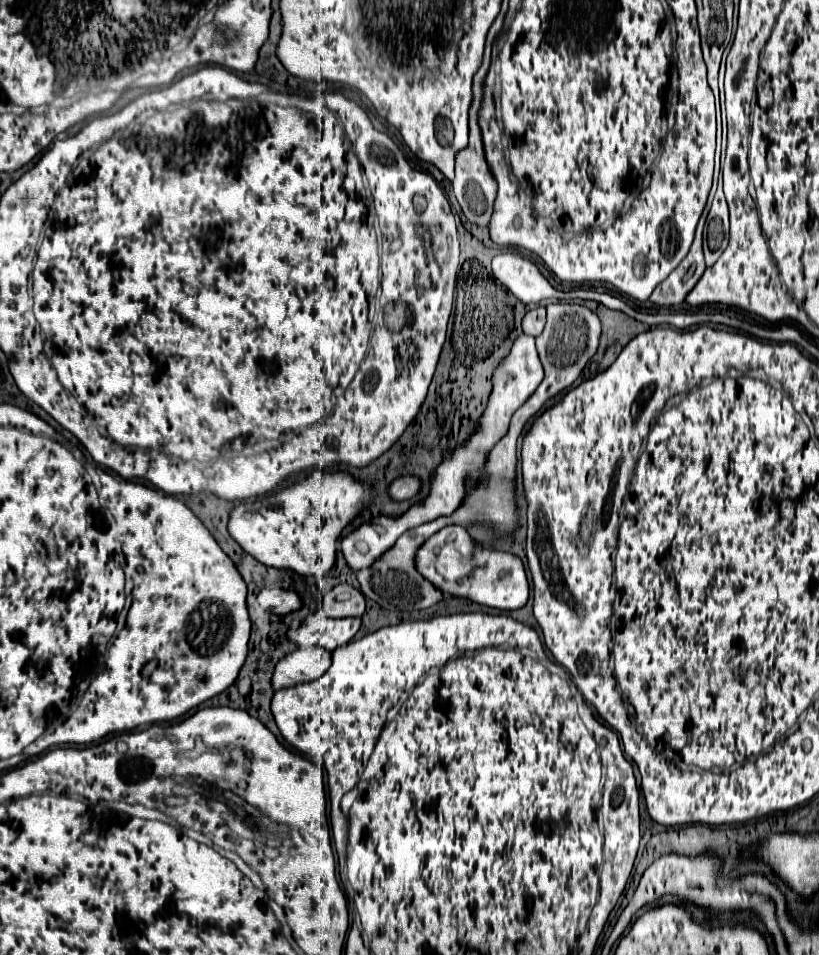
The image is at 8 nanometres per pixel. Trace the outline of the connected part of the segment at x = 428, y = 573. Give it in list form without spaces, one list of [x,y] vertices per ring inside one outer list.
[[[458,525],[444,527],[436,535],[432,535],[416,553],[416,567],[444,593],[464,597],[492,609],[522,609],[530,597],[530,583],[522,559],[512,553],[480,547],[468,535],[468,531]]]

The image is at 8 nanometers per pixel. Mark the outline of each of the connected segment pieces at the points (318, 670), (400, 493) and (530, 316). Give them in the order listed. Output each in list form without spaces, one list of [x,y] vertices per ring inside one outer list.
[[[320,647],[296,649],[278,661],[272,677],[272,687],[278,691],[292,685],[314,681],[322,673],[326,673],[330,665],[332,665],[332,653],[326,649]]]
[[[400,477],[390,485],[390,495],[396,501],[404,501],[404,499],[412,499],[416,493],[420,493],[422,483],[418,477]]]
[[[542,305],[528,311],[524,321],[522,321],[524,333],[532,335],[532,337],[538,337],[544,331],[544,325],[546,325],[546,307],[542,307]]]

